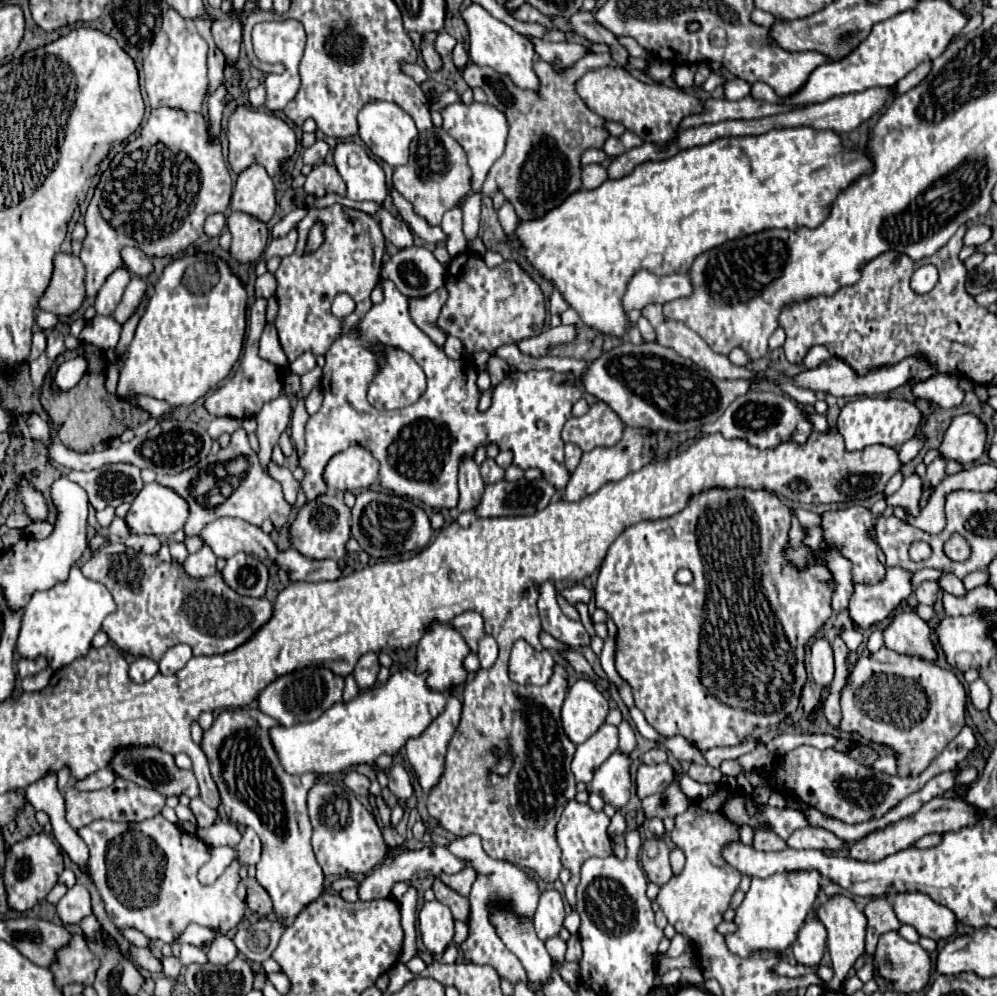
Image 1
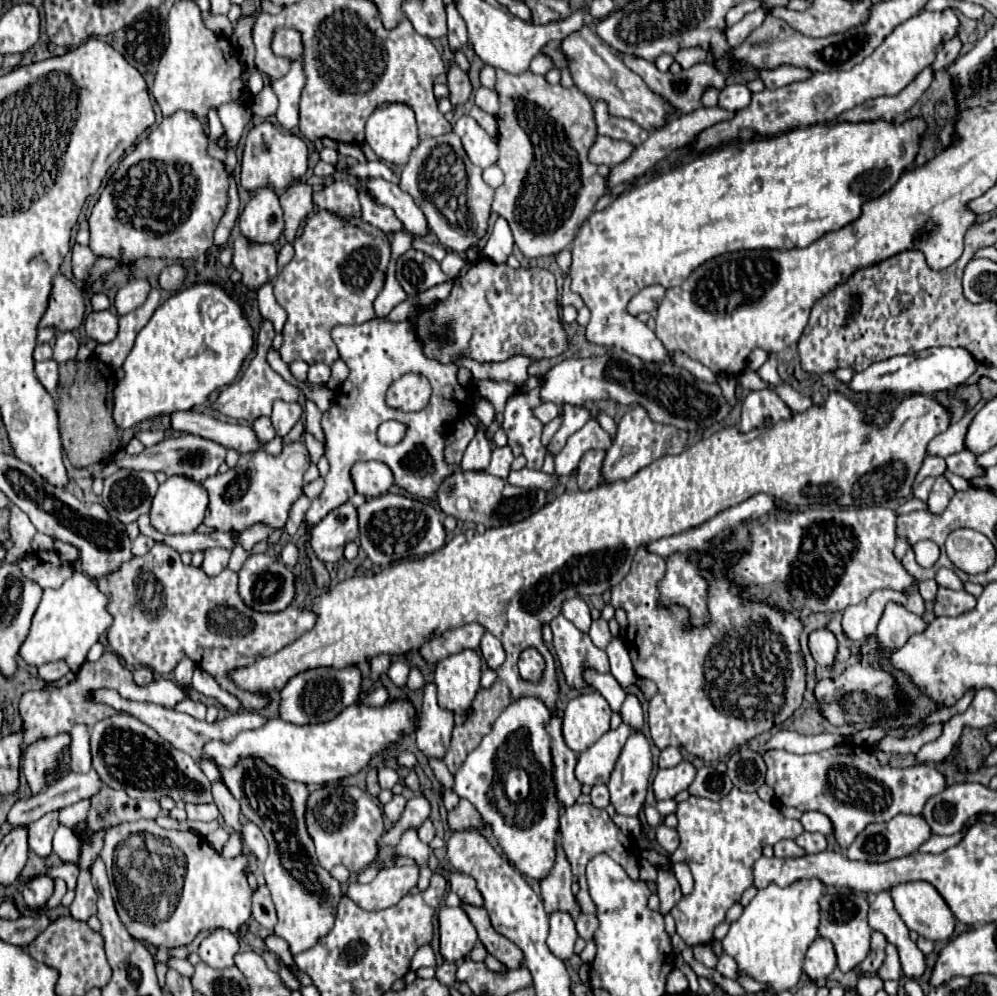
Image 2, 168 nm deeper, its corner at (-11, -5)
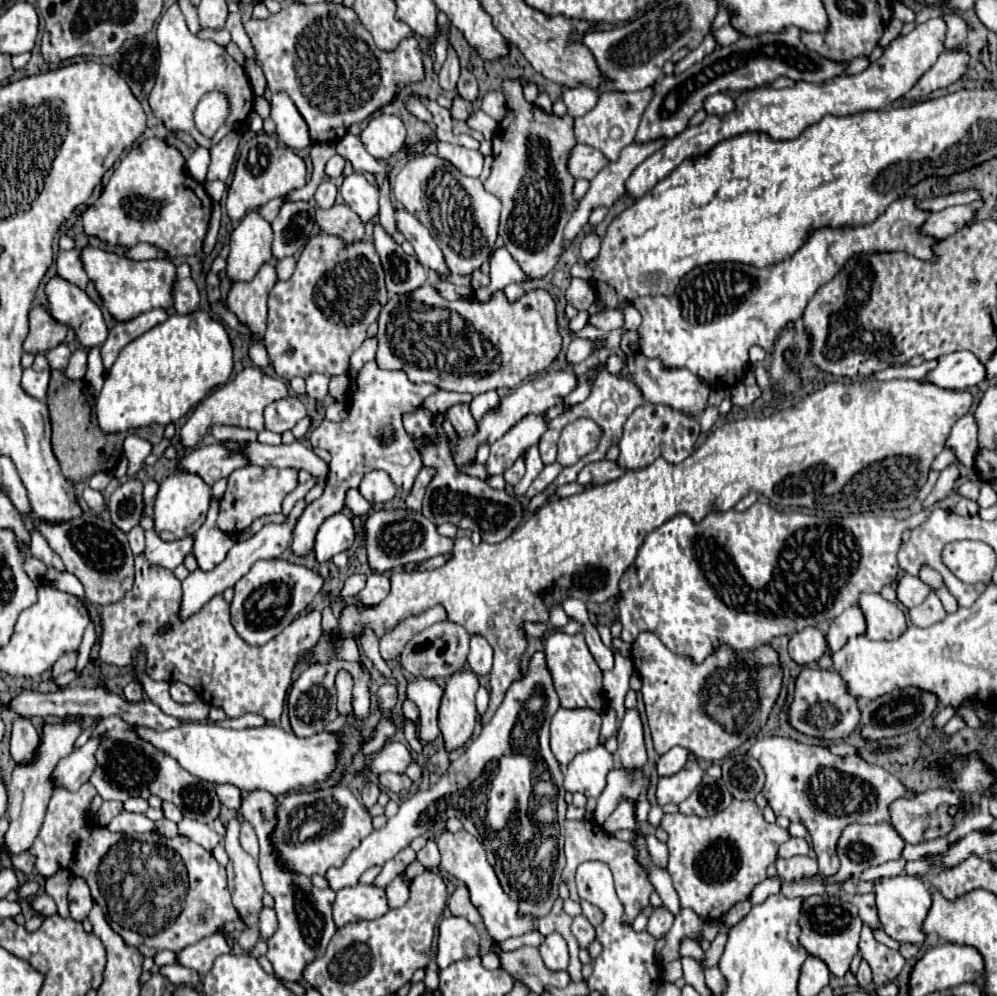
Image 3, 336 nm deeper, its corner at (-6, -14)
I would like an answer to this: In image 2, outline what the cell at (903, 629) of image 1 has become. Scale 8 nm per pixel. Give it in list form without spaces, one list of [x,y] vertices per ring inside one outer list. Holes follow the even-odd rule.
[[[890,601],[884,607],[876,637],[884,649],[898,649],[908,641],[910,635],[922,633],[924,629],[926,629],[926,623],[922,617],[910,613],[904,605]]]

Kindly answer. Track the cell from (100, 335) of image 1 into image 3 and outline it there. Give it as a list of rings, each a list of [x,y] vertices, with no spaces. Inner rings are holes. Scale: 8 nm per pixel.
[[[53,278],[45,286],[45,292],[51,316],[67,326],[73,326],[81,346],[103,346],[107,340],[107,324],[99,306],[81,288],[63,278]]]

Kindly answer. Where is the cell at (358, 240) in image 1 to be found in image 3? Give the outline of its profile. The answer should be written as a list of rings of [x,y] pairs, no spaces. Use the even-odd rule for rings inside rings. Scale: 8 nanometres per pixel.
[[[325,232],[313,236],[305,244],[297,260],[295,274],[285,282],[277,282],[269,292],[269,316],[263,342],[267,346],[273,370],[277,372],[277,376],[285,380],[291,380],[295,376],[307,378],[313,372],[325,376],[345,374],[349,366],[349,356],[367,338],[369,324],[377,320],[385,304],[387,304],[385,276],[373,242],[369,240],[345,242],[343,238]]]

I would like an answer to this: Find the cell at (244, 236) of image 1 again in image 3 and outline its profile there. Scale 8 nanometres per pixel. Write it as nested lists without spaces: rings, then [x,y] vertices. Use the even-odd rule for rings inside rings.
[[[269,268],[269,272],[263,272],[263,278],[253,278],[251,282],[245,282],[245,288],[243,282],[237,282],[237,286],[233,286],[231,292],[227,292],[229,310],[251,328],[253,338],[261,338],[265,332],[267,296],[275,282],[275,268]]]

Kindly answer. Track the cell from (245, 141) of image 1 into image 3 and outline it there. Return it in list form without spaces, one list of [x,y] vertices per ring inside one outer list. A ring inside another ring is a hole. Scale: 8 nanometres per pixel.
[[[265,132],[253,136],[239,154],[237,168],[233,182],[229,186],[227,196],[227,214],[231,220],[241,220],[249,210],[257,210],[259,206],[267,204],[271,198],[285,196],[297,188],[305,186],[307,168],[303,158],[299,158],[289,146],[279,142],[277,138],[267,136]]]

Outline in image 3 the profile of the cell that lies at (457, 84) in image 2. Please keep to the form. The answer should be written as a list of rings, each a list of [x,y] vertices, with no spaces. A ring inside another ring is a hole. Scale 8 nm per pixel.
[[[461,96],[453,98],[453,106],[451,106],[451,116],[457,120],[467,120],[473,112],[473,106],[469,100],[463,100]]]

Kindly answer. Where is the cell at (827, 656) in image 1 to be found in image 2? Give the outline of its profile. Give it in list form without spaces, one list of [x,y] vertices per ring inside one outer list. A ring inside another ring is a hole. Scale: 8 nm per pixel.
[[[814,629],[808,635],[808,649],[818,665],[832,665],[836,659],[836,637],[832,631],[824,629]]]

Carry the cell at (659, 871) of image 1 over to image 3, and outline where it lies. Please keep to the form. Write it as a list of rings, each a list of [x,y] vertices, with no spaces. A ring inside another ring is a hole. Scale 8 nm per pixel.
[[[665,906],[653,908],[653,912],[649,916],[647,932],[655,938],[661,938],[661,936],[667,934],[667,930],[671,930],[671,926],[673,926],[673,914]]]

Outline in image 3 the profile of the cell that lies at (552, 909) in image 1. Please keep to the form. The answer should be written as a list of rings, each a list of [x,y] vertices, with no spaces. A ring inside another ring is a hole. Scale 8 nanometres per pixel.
[[[553,932],[545,936],[545,942],[539,946],[539,952],[549,970],[567,970],[569,952],[567,952],[567,942],[563,940],[561,934]]]

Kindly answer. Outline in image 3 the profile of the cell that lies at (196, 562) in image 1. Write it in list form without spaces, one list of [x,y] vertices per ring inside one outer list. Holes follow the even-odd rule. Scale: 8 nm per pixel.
[[[213,498],[209,512],[207,512],[207,520],[205,524],[195,532],[195,546],[193,546],[193,554],[197,558],[197,564],[203,572],[213,570],[217,564],[221,564],[229,552],[229,548],[235,544],[231,536],[223,534],[217,528],[217,508],[219,502]]]

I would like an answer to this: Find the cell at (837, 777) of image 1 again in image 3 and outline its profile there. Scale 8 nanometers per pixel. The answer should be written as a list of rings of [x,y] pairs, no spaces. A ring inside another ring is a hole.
[[[759,738],[749,748],[749,756],[759,760],[765,770],[767,780],[763,796],[773,812],[807,826],[813,840],[813,850],[817,854],[819,872],[825,876],[833,876],[839,870],[837,842],[849,824],[889,822],[889,806],[899,798],[909,800],[917,794],[885,768],[871,766],[857,754],[841,758],[823,746],[807,746],[791,738]]]

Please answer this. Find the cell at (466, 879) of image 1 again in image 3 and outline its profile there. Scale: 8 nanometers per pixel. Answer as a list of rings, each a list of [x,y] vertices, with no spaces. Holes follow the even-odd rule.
[[[463,884],[455,888],[455,892],[451,894],[447,906],[449,906],[449,910],[451,910],[453,916],[463,916],[463,918],[467,918],[471,924],[479,924],[479,922],[481,922],[481,916],[479,916],[479,912],[477,912],[477,908],[471,904],[469,892],[467,892],[467,888],[465,888]]]

